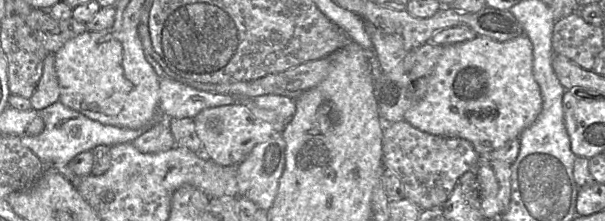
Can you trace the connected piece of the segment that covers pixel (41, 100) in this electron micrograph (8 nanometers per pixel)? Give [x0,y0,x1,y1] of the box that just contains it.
[29,53,60,110]

